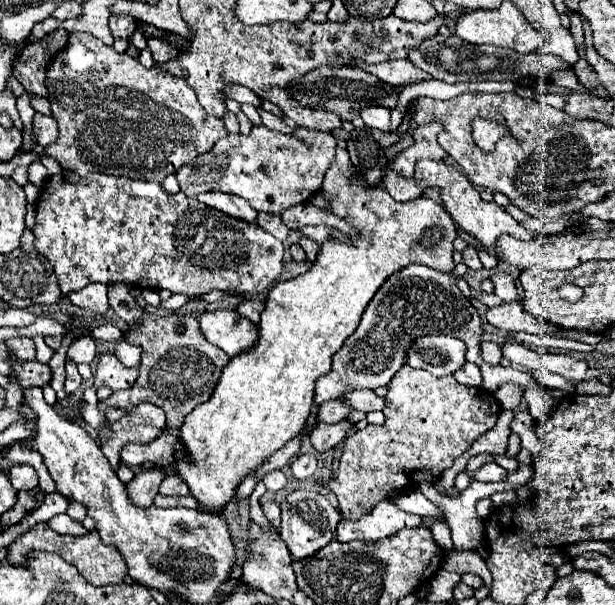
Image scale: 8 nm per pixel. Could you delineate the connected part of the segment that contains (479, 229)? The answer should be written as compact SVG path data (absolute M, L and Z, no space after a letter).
M419 161L415 165L415 175L409 179L409 177L403 177L403 175L397 175L395 171L387 171L385 177L383 177L383 185L387 189L387 193L395 199L395 201L411 201L411 199L417 199L423 189L427 187L437 187L439 193L441 193L441 201L445 205L445 209L449 211L449 215L453 217L453 221L465 229L467 233L471 233L473 237L477 237L479 241L483 241L483 245L493 245L493 241L507 233L515 239L527 239L527 231L499 205L495 205L493 201L487 203L479 197L479 191L473 187L473 183L459 171L457 165L451 165L449 161Z

